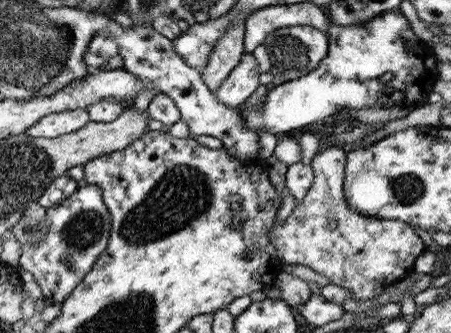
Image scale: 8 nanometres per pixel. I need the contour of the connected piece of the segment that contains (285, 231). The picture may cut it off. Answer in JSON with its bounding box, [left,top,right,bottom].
[267,145,426,301]

